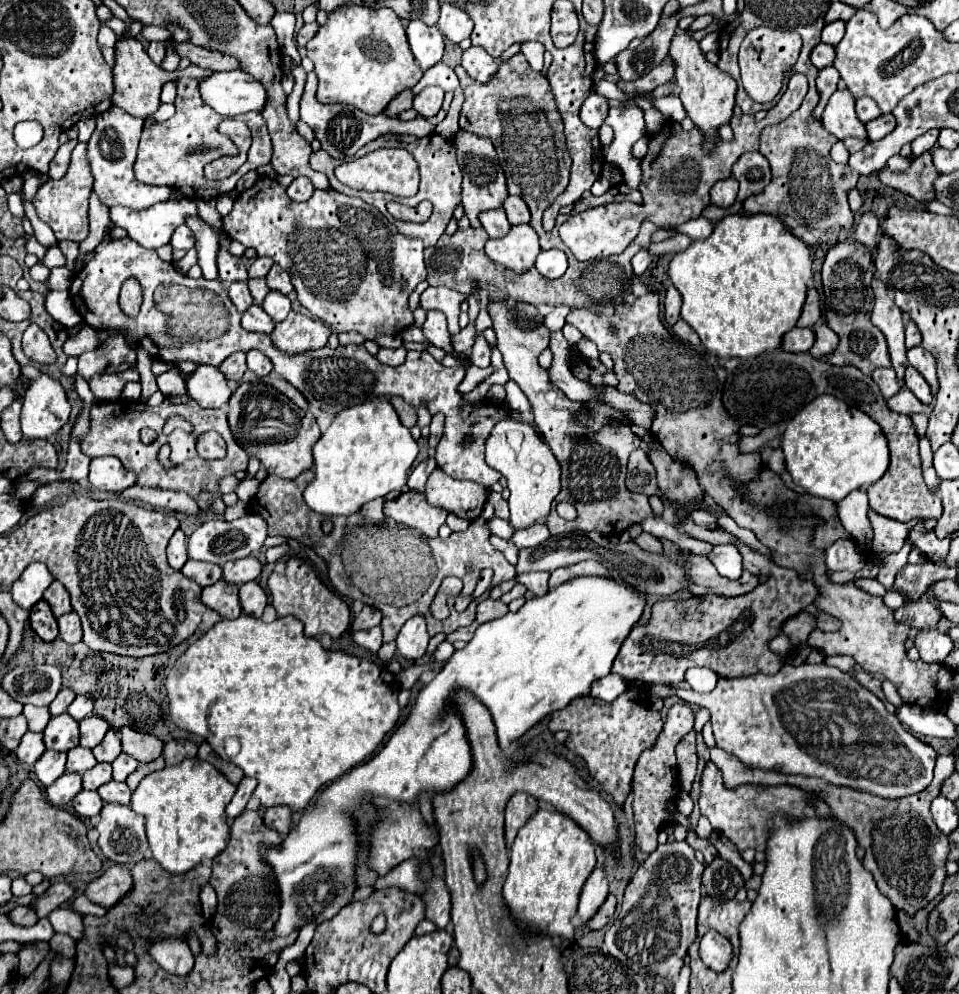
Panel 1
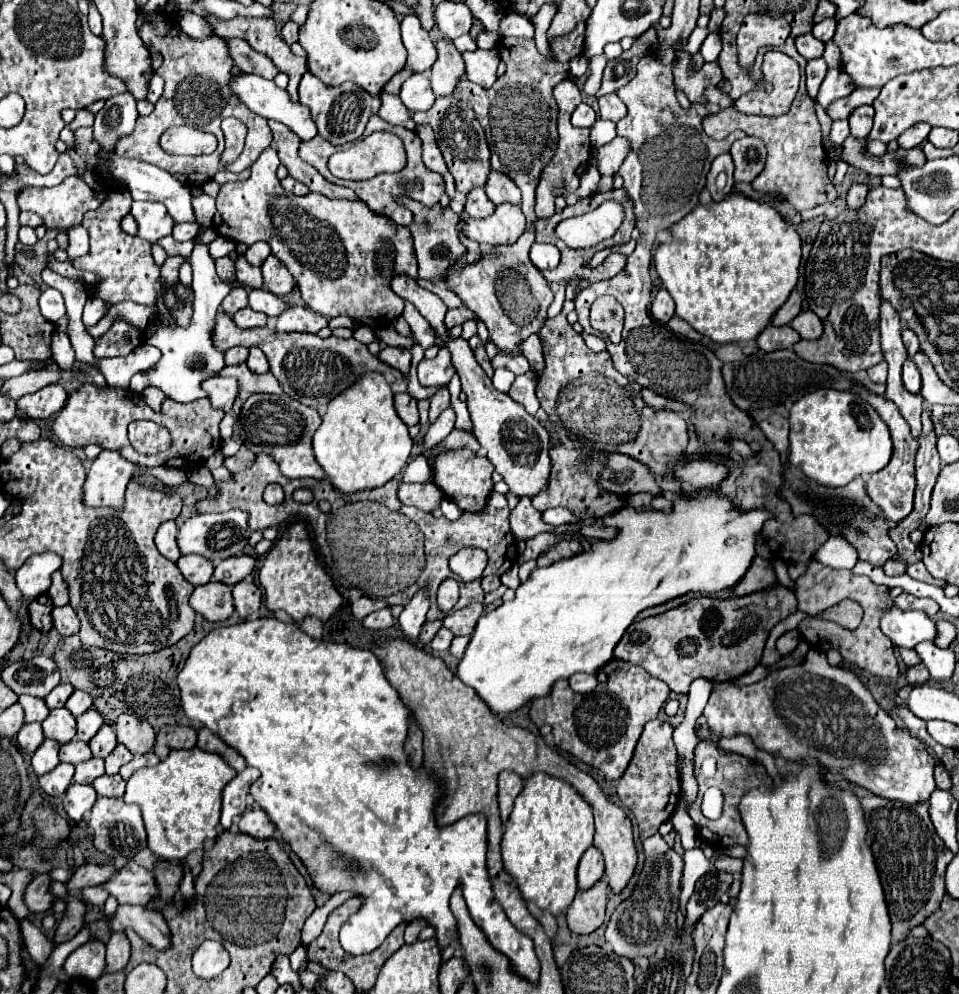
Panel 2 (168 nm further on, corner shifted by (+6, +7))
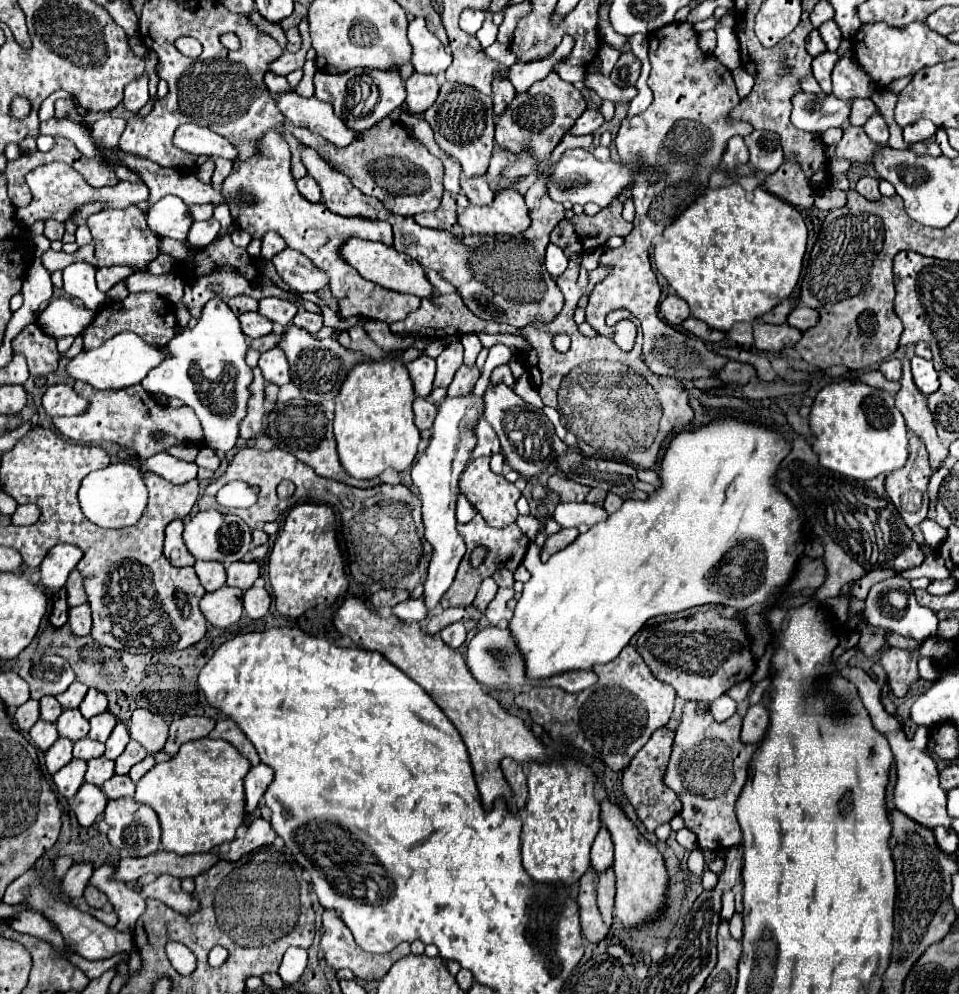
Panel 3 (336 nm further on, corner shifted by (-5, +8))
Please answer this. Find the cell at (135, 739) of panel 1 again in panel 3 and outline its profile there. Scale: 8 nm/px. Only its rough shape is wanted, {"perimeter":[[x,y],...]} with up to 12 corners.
{"perimeter":[[134,710],[130,738],[150,754],[164,748],[168,724],[148,710]]}

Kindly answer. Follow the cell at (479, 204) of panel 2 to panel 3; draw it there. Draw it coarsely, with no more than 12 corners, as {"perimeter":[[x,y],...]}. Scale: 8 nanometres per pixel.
{"perimeter":[[484,178],[460,180],[474,206],[490,206],[494,192]]}

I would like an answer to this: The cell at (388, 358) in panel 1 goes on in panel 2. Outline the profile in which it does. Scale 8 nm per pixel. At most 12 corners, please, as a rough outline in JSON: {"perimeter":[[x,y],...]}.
{"perimeter":[[383,347],[377,357],[407,379],[411,351]]}

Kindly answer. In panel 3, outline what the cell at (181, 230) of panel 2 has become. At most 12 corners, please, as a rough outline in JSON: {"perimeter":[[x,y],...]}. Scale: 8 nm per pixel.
{"perimeter":[[218,220],[194,222],[188,242],[208,246],[220,232]]}

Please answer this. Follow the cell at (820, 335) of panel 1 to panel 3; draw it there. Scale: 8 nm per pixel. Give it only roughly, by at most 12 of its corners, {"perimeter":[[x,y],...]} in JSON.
{"perimeter":[[800,304],[790,312],[788,324],[804,332],[816,326],[818,310]]}

